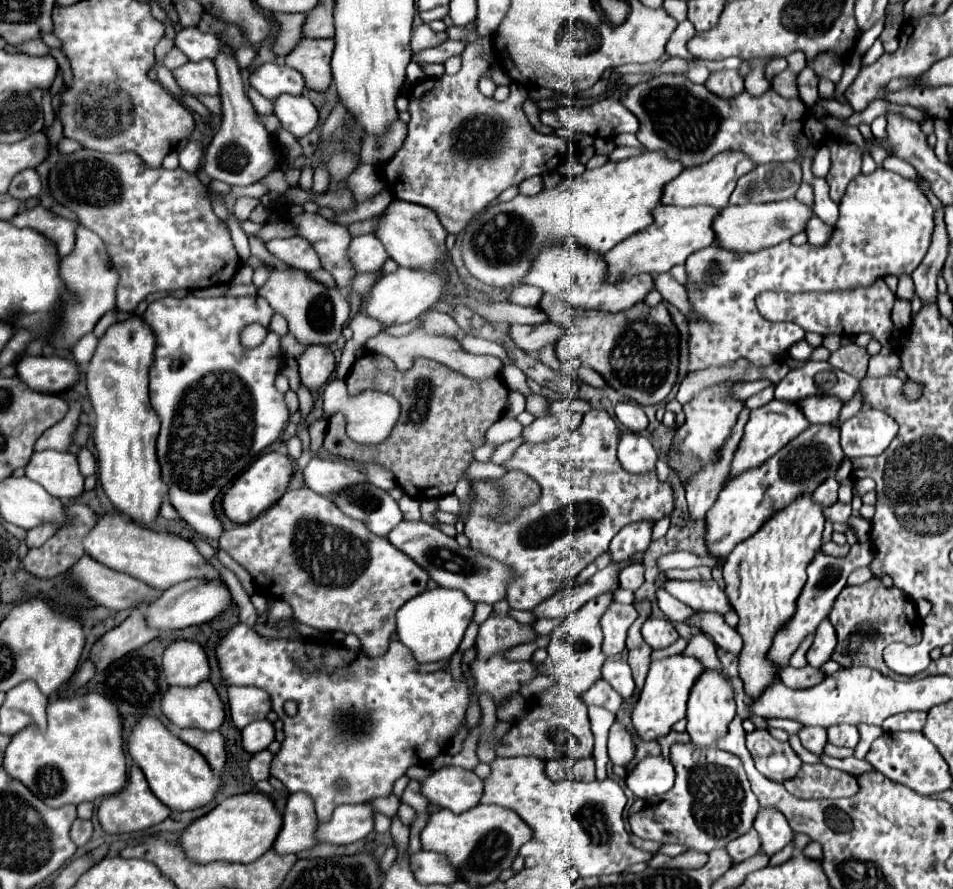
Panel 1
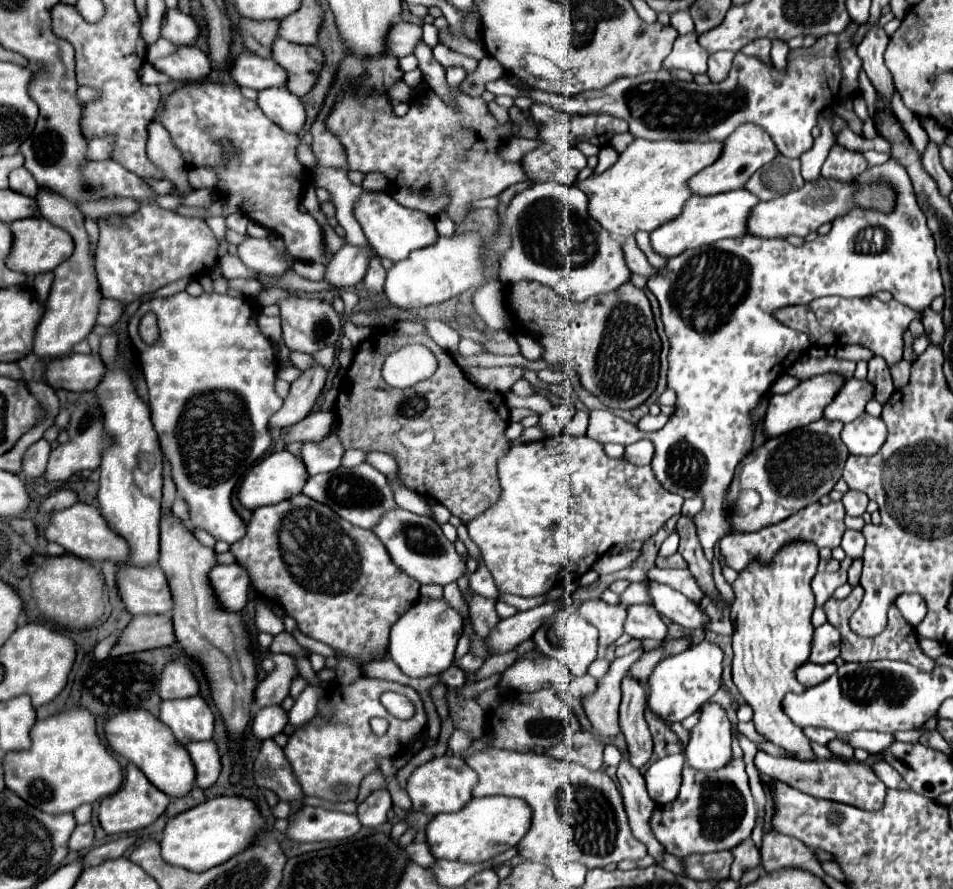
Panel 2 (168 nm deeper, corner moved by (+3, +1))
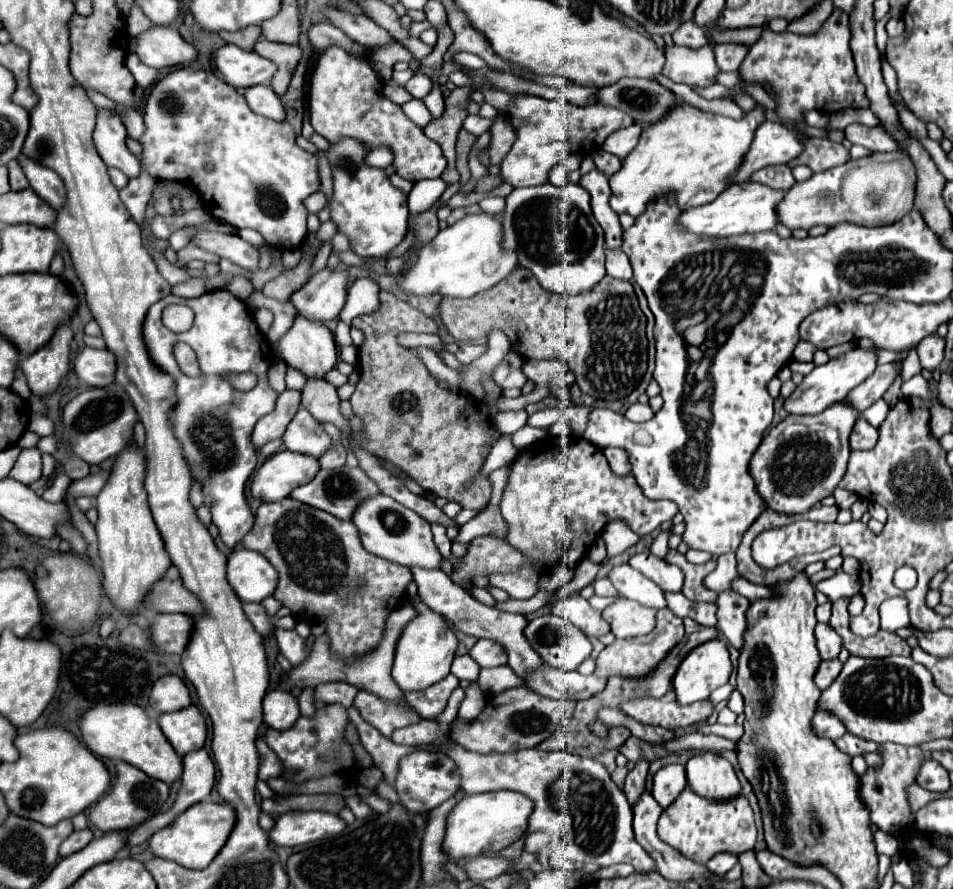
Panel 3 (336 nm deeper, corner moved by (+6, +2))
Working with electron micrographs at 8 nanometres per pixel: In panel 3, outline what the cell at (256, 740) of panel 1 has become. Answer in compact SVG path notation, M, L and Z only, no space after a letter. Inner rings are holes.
M268 691L262 703L264 709L264 723L272 729L290 729L300 717L298 701L288 691Z

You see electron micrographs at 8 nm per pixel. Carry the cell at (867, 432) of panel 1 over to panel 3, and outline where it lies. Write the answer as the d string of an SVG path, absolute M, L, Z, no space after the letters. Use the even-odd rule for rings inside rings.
M858 417L858 421L852 427L850 433L850 447L854 451L858 449L872 449L878 441L878 429L872 427L864 417Z

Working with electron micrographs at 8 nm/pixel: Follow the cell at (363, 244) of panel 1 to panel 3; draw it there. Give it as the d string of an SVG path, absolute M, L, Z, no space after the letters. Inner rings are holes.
M342 267L322 269L310 277L306 287L296 291L290 301L300 315L318 321L332 321L344 307L348 291L348 273Z

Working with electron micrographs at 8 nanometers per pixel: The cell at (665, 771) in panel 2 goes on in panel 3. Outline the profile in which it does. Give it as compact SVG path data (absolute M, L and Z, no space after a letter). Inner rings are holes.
M664 765L662 769L656 771L654 775L654 785L652 785L652 797L660 803L660 807L668 807L680 791L686 787L686 771L684 765Z

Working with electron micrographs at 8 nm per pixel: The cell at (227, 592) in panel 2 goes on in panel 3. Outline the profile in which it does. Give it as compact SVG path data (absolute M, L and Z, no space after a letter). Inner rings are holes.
M236 547L228 557L226 579L242 603L258 603L264 597L272 595L278 573L256 551Z

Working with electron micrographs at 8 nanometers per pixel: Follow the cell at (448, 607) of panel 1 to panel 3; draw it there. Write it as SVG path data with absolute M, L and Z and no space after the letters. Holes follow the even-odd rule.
M423 602L414 603L418 615L402 629L402 635L394 649L394 667L392 677L402 691L422 691L432 683L438 683L450 673L450 665L456 653L458 639L448 627L446 619Z

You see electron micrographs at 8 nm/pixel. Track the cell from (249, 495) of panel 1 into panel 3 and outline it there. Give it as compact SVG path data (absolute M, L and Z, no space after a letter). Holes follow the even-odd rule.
M288 449L278 451L256 469L250 481L250 493L260 501L284 499L294 487L314 479L318 469L318 461L308 455L294 455Z

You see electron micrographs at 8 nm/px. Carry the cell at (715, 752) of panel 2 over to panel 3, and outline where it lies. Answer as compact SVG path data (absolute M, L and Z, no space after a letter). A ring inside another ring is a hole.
M714 751L698 753L686 763L688 785L708 799L730 799L740 793L740 781L728 759Z

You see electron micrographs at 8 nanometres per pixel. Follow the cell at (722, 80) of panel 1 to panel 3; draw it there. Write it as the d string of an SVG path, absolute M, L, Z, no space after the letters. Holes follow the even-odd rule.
M722 43L722 45L714 45L714 55L716 55L716 65L722 71L736 71L738 65L742 63L744 55L746 55L748 47L738 47L734 43Z

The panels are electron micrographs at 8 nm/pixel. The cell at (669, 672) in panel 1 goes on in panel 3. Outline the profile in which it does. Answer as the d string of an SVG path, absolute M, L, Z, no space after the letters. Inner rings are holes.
M720 639L706 641L698 647L694 647L678 665L674 677L672 677L672 691L676 693L676 701L680 705L690 705L704 701L714 689L726 685L728 677L732 673L732 663L730 663L730 653L726 649L726 643Z

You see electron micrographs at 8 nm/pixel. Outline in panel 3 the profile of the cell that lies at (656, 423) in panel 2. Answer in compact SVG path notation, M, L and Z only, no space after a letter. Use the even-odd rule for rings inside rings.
M634 403L634 405L630 405L630 409L626 411L626 417L628 417L630 421L634 421L634 423L642 423L642 421L652 419L654 413L652 413L652 409L650 409L649 405Z

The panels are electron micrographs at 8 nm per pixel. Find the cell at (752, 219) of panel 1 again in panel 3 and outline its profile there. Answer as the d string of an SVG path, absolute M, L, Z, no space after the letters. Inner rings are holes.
M894 151L894 153L874 153L870 157L862 157L856 161L848 161L846 165L840 167L832 167L828 171L822 173L814 173L810 179L796 183L786 195L784 199L776 205L776 221L778 225L786 225L788 229L812 229L814 225L836 225L842 221L852 221L852 223L862 223L862 225L888 225L894 223L898 219L902 219L902 215L906 215L906 211L910 211L914 207L914 183L916 183L916 175L914 175L914 165L910 161L908 155Z

